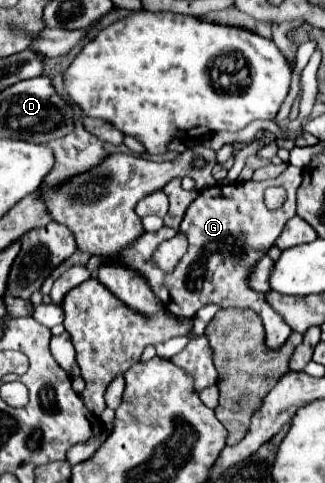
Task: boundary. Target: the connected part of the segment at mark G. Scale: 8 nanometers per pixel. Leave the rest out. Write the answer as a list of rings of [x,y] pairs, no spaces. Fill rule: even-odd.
[[[289,165],[277,179],[269,179],[261,183],[249,180],[225,187],[213,185],[201,189],[197,199],[185,211],[187,215],[185,237],[189,241],[187,253],[181,257],[181,261],[171,273],[161,271],[153,261],[153,251],[159,247],[157,235],[163,235],[163,241],[177,235],[177,231],[169,231],[165,227],[157,233],[145,233],[143,237],[139,237],[129,249],[121,251],[121,257],[129,265],[133,265],[133,269],[141,271],[143,277],[147,277],[149,285],[153,287],[159,301],[169,313],[191,319],[203,305],[209,303],[243,305],[261,315],[267,331],[267,343],[271,345],[271,349],[277,349],[291,335],[291,327],[267,303],[263,293],[249,289],[247,279],[249,273],[255,269],[257,261],[267,255],[267,251],[271,249],[271,245],[275,245],[287,221],[295,215],[295,191],[299,185],[301,185],[301,169]],[[271,185],[281,185],[287,189],[285,205],[275,211],[269,211],[263,201],[263,193]],[[223,251],[231,251],[231,253],[223,253]]]

